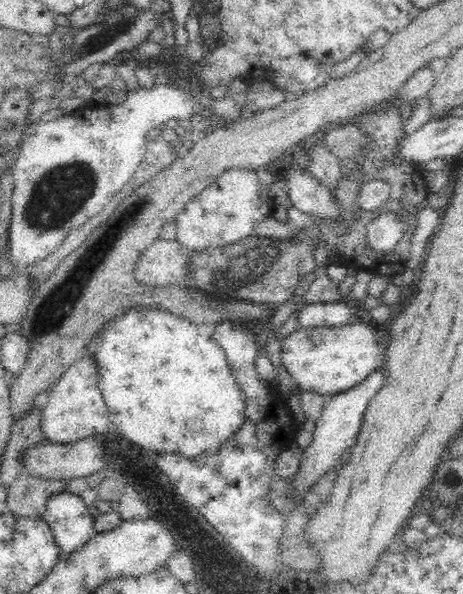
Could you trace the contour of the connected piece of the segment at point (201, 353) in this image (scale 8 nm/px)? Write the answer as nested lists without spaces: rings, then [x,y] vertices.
[[[146,304],[131,307],[129,311],[125,311],[123,315],[116,316],[97,331],[96,337],[93,339],[93,343],[91,343],[90,350],[93,355],[93,360],[97,362],[99,388],[101,388],[101,394],[103,394],[103,398],[105,398],[105,403],[109,410],[109,419],[119,433],[123,433],[125,438],[131,439],[135,445],[139,445],[139,447],[143,447],[143,449],[147,449],[147,451],[176,453],[189,459],[199,457],[199,455],[205,455],[205,453],[217,453],[229,439],[235,437],[235,433],[239,431],[239,427],[241,427],[243,421],[245,421],[247,398],[243,396],[241,386],[239,386],[237,378],[233,376],[233,370],[231,370],[229,362],[227,362],[225,350],[223,350],[220,344],[216,343],[213,338],[205,338],[199,334],[193,322],[181,318],[173,312],[168,312],[167,310]]]

